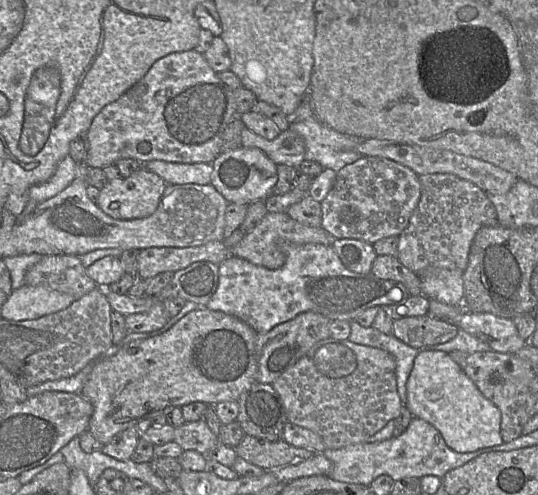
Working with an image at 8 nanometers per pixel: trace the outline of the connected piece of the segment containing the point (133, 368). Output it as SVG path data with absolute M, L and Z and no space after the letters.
M200 307L178 320L171 328L162 334L148 337L146 339L131 341L128 345L119 344L108 351L104 356L90 365L89 376L84 383L81 394L90 401L93 406L93 414L89 421L88 431L95 439L103 445L109 443L114 436L125 429L131 427L144 427L150 416L156 411L162 411L166 407L182 407L193 402L207 403L214 406L217 403L225 401L237 401L239 396L247 390L257 380L258 372L258 351L257 351L257 333L246 323L238 318L225 314L220 311L213 311L206 307Z

